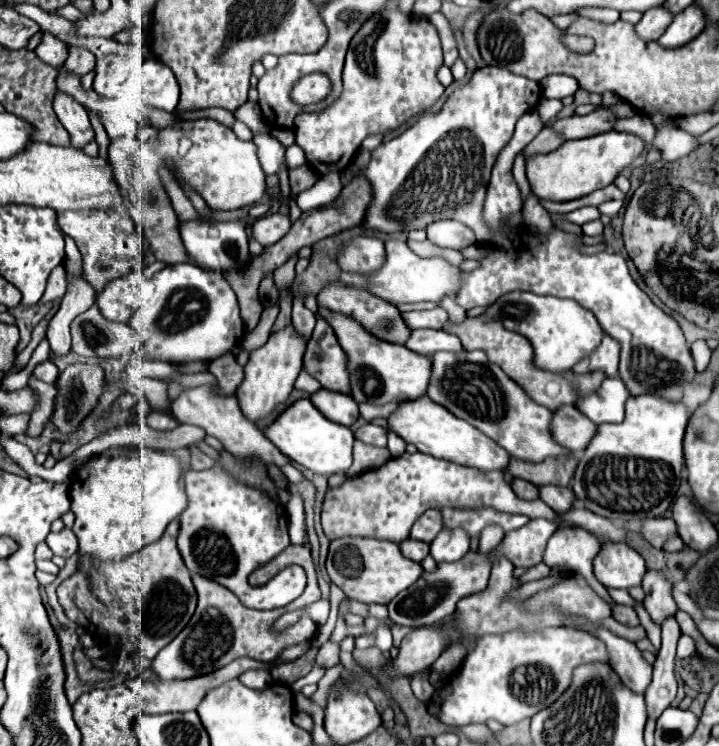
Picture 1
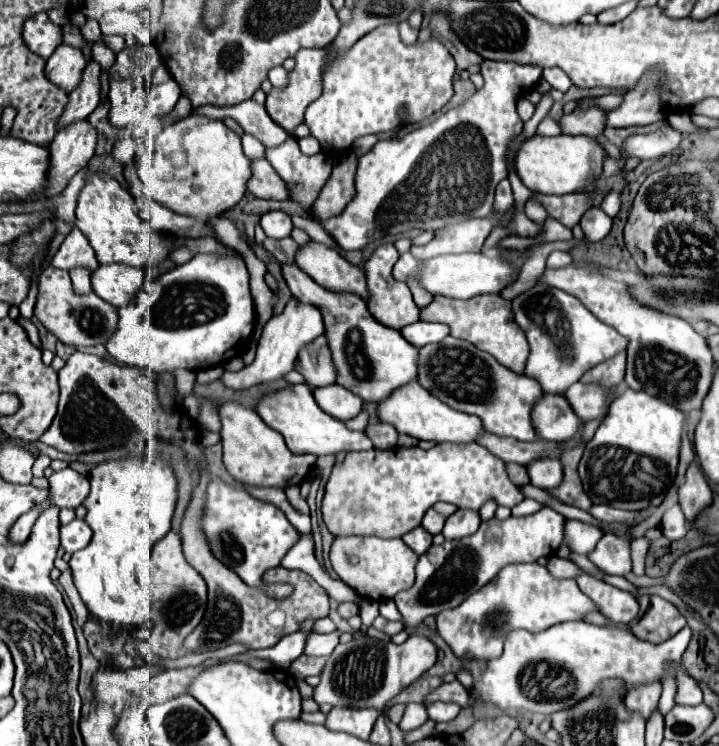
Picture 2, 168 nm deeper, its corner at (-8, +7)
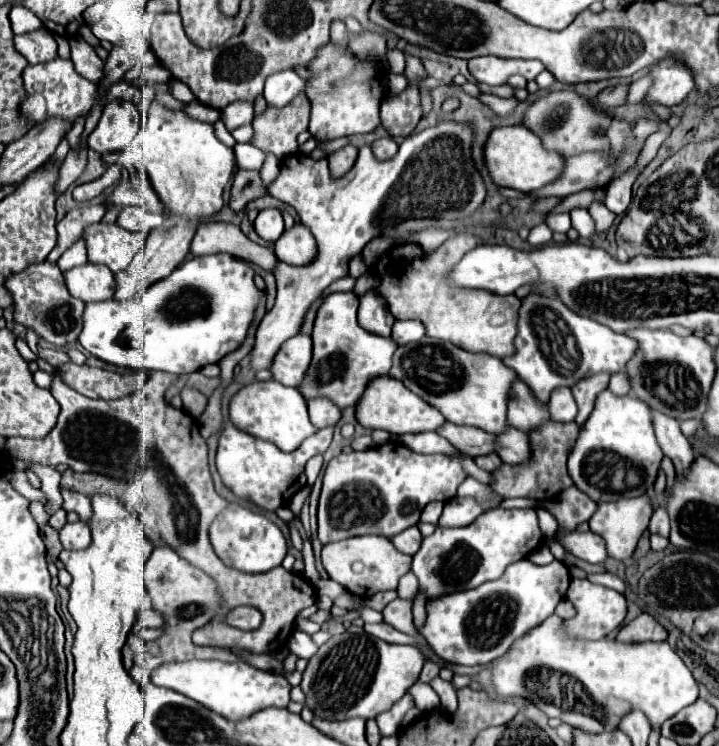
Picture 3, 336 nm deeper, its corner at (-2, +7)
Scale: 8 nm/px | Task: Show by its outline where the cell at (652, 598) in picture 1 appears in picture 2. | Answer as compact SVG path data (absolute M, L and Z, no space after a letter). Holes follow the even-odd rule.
M650 596L650 608L640 618L640 622L632 626L632 634L640 640L662 644L684 626L686 626L686 618L680 614L680 610L674 604L666 602L660 596Z

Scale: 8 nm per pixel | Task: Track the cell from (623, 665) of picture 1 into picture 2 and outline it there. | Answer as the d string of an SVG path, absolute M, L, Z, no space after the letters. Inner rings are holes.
M658 682L638 684L628 690L624 700L628 704L628 710L638 710L648 718L652 714L652 708L656 708L656 704L658 704L660 692L662 692L662 686Z

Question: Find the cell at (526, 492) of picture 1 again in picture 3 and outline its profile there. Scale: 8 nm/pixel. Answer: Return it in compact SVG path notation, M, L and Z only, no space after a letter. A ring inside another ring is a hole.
M498 454L476 456L476 458L474 458L474 462L476 462L476 466L478 466L478 468L482 468L482 470L486 470L486 472L492 472L494 468L498 468L498 466L502 464L502 460L498 458Z

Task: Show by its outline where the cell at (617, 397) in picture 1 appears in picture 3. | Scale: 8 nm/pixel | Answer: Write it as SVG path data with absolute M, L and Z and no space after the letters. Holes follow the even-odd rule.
M556 388L550 394L548 412L550 412L550 418L556 422L574 422L578 408L574 404L574 396L572 396L570 388Z

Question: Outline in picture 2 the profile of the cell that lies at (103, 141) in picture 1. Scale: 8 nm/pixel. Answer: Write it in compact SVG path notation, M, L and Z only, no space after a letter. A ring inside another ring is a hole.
M102 170L90 174L86 186L78 196L76 226L88 238L100 264L120 262L136 268L146 268L146 264L150 262L148 244L138 244L142 220L138 216L138 206L134 204L134 198L112 176L108 176Z

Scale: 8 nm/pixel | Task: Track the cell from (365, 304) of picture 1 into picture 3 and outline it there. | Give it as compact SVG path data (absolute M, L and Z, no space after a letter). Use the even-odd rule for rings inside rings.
M296 222L290 230L284 230L284 234L274 242L274 252L280 262L302 266L314 260L316 240L306 226Z

